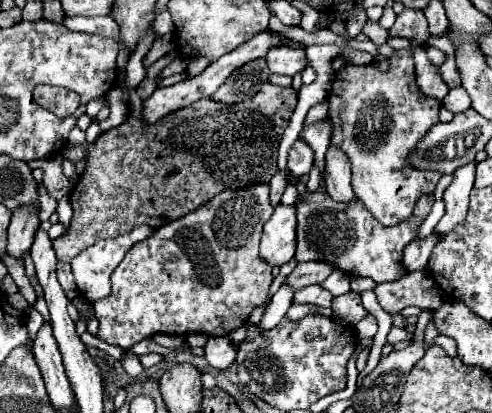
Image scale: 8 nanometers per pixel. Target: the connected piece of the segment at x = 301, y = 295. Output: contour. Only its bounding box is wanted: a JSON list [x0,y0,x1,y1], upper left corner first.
[292,285,332,307]

